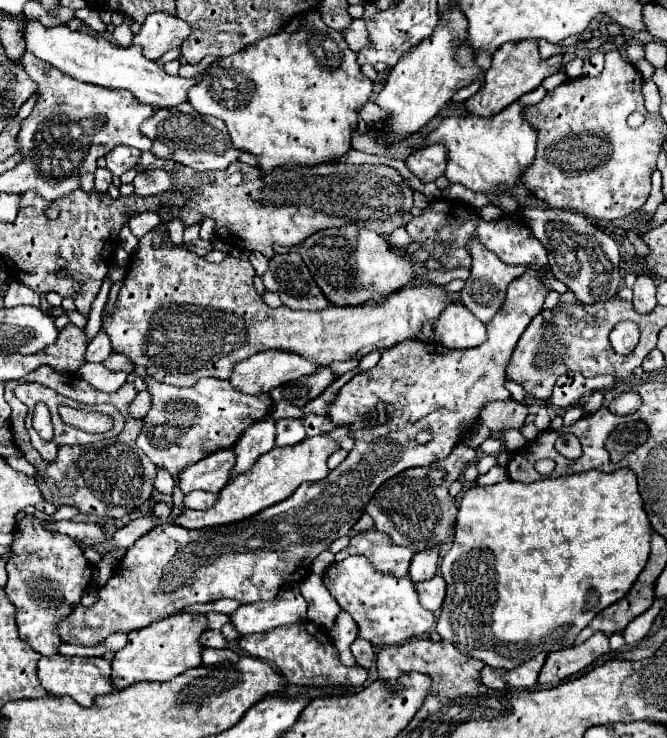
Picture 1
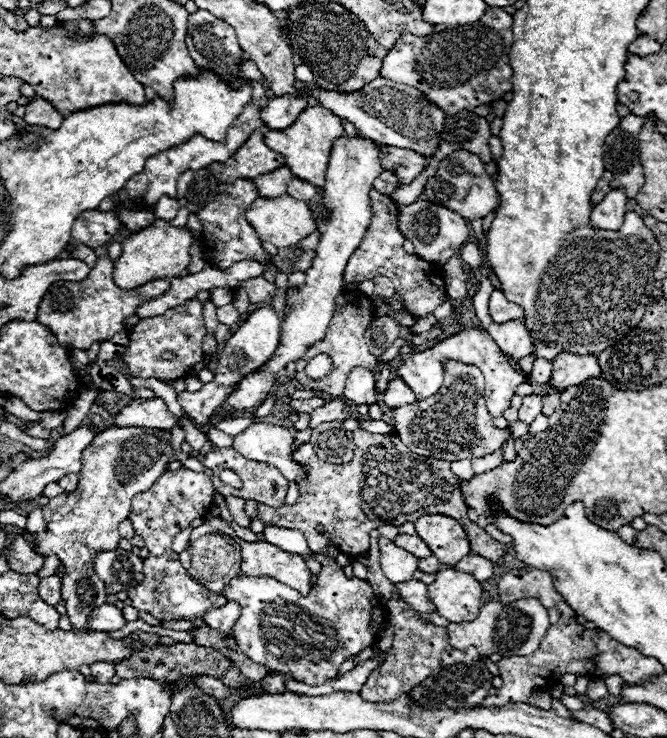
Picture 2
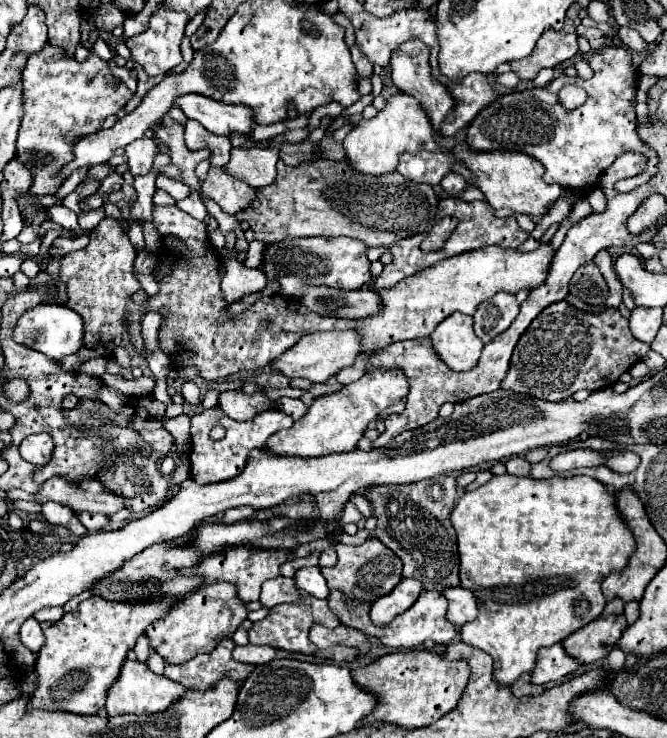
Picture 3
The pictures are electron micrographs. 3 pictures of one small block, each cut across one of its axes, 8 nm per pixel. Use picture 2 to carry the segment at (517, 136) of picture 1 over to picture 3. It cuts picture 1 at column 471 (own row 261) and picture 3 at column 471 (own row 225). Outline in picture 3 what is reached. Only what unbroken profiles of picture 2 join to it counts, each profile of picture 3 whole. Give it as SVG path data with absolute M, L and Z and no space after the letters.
M458 144L454 154L462 158L462 162L474 172L478 180L478 188L494 208L508 208L514 214L528 214L532 218L542 218L552 204L564 194L564 186L546 184L542 180L544 166L530 158L528 154L518 152L472 152L466 144Z

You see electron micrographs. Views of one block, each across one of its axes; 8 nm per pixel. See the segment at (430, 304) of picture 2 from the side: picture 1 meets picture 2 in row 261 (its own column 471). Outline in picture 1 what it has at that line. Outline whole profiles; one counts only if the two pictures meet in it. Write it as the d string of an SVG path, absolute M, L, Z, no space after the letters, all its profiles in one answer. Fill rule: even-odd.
M530 268L516 278L508 286L506 304L486 326L486 342L478 348L446 350L438 342L406 340L384 350L380 362L344 384L328 408L332 422L350 426L356 440L338 468L330 470L324 480L300 484L290 498L240 522L200 530L188 530L174 522L158 524L118 562L114 576L98 590L96 604L88 608L74 604L72 612L56 624L60 640L98 646L114 632L140 630L192 604L220 598L232 598L240 604L270 600L282 586L306 578L312 560L336 538L350 534L382 482L402 470L444 460L456 446L460 432L476 424L478 412L486 402L510 400L510 392L504 386L508 380L506 366L518 338L542 310L548 292L542 270ZM378 400L392 404L394 416L382 426L360 422L362 414L376 408ZM420 430L432 434L428 444L416 442Z

